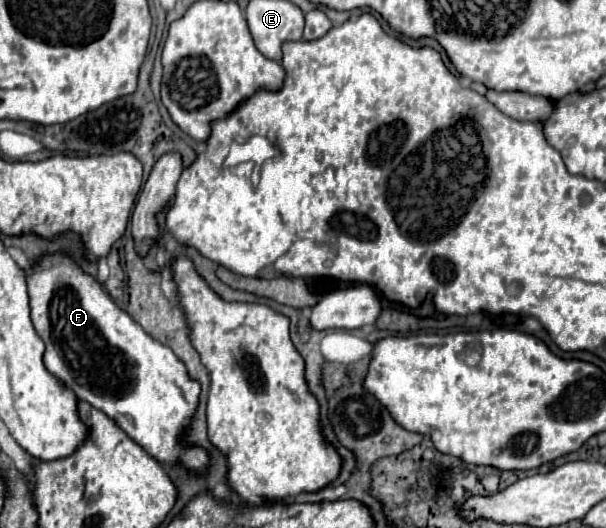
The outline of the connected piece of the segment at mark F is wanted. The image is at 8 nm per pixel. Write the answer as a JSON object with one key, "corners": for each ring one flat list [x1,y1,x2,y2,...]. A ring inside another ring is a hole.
{"corners":[[60,255,46,257,32,269,32,275,28,277,28,293,34,329,46,345,44,367,60,377,80,401,106,413,132,441,162,465,168,469,180,467,192,477,204,477,210,467,210,453,196,443,184,441,184,433,194,421,200,403,200,381,190,377,184,361,180,361,170,347,144,333,144,329,102,291,102,285,82,273,72,259]]}

